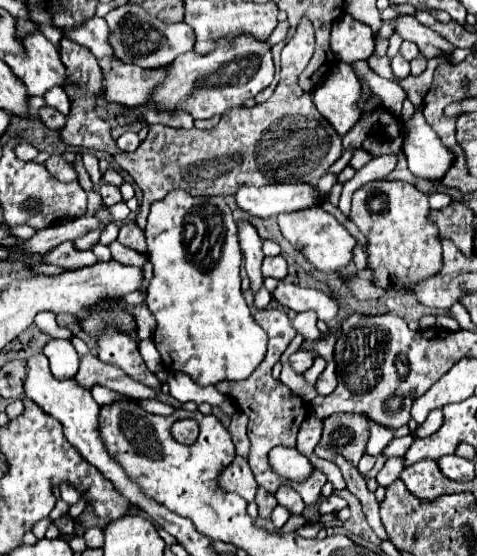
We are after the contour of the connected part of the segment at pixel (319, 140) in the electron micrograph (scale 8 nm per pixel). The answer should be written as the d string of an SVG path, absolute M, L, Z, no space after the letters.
M302 18L296 34L286 42L280 58L280 84L276 86L272 98L264 104L256 104L252 108L238 106L222 114L220 122L210 130L180 130L162 124L154 124L152 130L162 128L164 134L152 132L152 140L144 140L144 162L120 162L120 166L132 174L134 182L140 186L144 198L140 204L140 212L136 216L138 228L144 228L148 208L154 200L164 198L170 190L182 188L194 196L230 196L242 188L242 184L250 186L266 186L266 184L280 184L280 182L308 182L318 184L318 180L328 172L328 168L340 158L342 154L342 138L330 126L330 122L320 116L310 94L306 94L298 86L298 74L306 68L308 60L314 52L314 28L308 18Z

